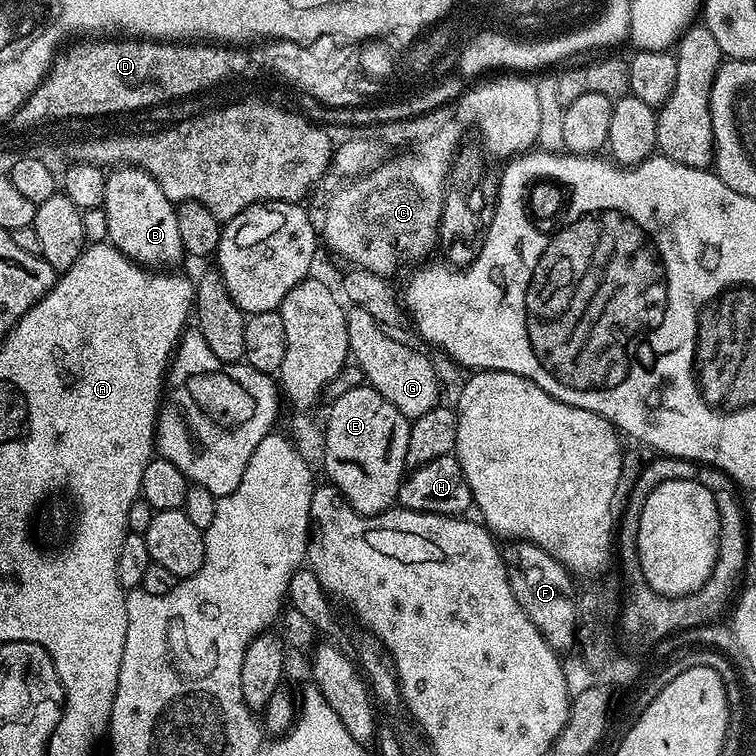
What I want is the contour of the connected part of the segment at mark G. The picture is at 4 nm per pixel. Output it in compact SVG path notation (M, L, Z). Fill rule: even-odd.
M351 305L346 311L349 353L372 387L409 420L421 417L439 405L442 386L435 363L422 352L396 340L365 309Z

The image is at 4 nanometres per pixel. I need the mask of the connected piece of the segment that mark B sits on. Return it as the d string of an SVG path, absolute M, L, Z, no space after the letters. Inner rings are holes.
M116 166L106 175L106 194L102 205L106 214L108 240L123 256L153 270L172 270L186 253L178 234L176 204L162 194L162 186L146 170Z

